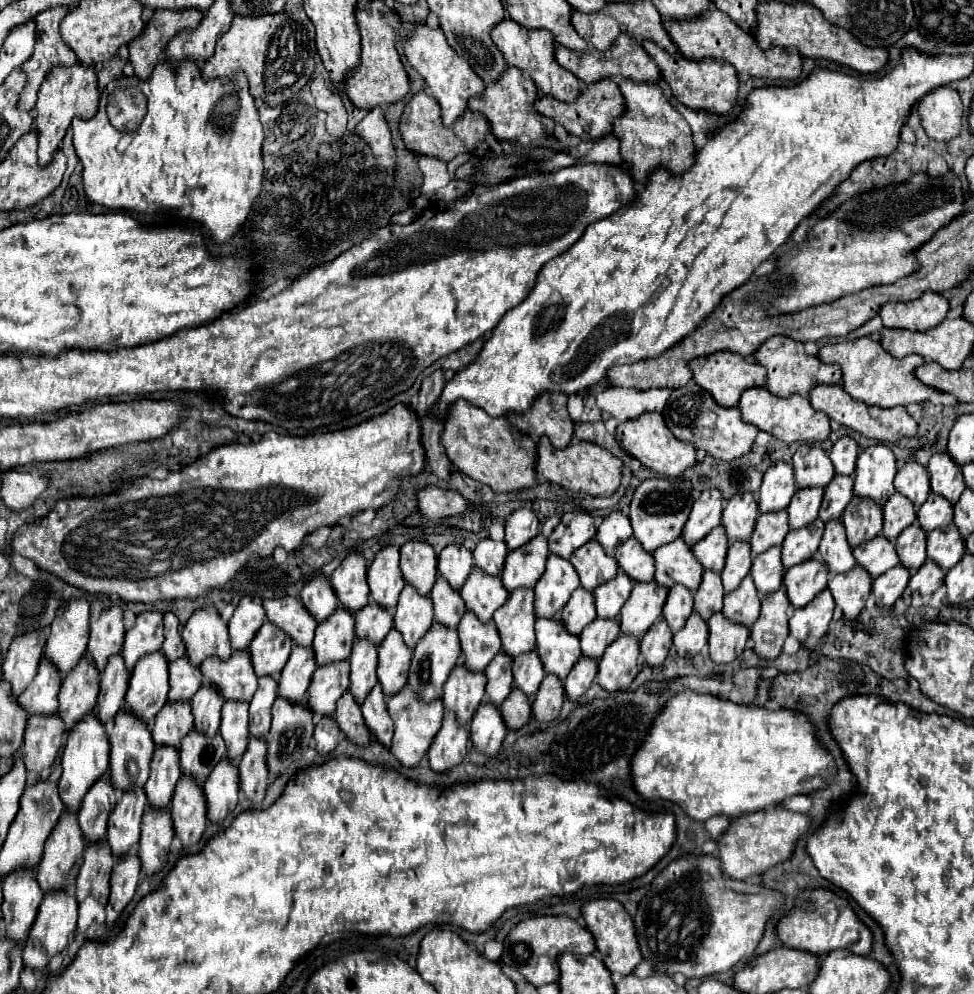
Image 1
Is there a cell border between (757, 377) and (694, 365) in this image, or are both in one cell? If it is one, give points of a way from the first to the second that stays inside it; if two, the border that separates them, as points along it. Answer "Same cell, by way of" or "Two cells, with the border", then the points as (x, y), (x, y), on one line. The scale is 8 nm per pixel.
Same cell, by way of (750, 369), (713, 374)

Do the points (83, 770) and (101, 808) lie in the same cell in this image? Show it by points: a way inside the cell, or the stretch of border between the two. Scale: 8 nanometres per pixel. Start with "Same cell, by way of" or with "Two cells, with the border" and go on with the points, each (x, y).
Two cells, with the border (78, 813), (81, 802), (88, 794), (89, 788), (95, 782), (98, 782), (105, 772), (109, 772)

